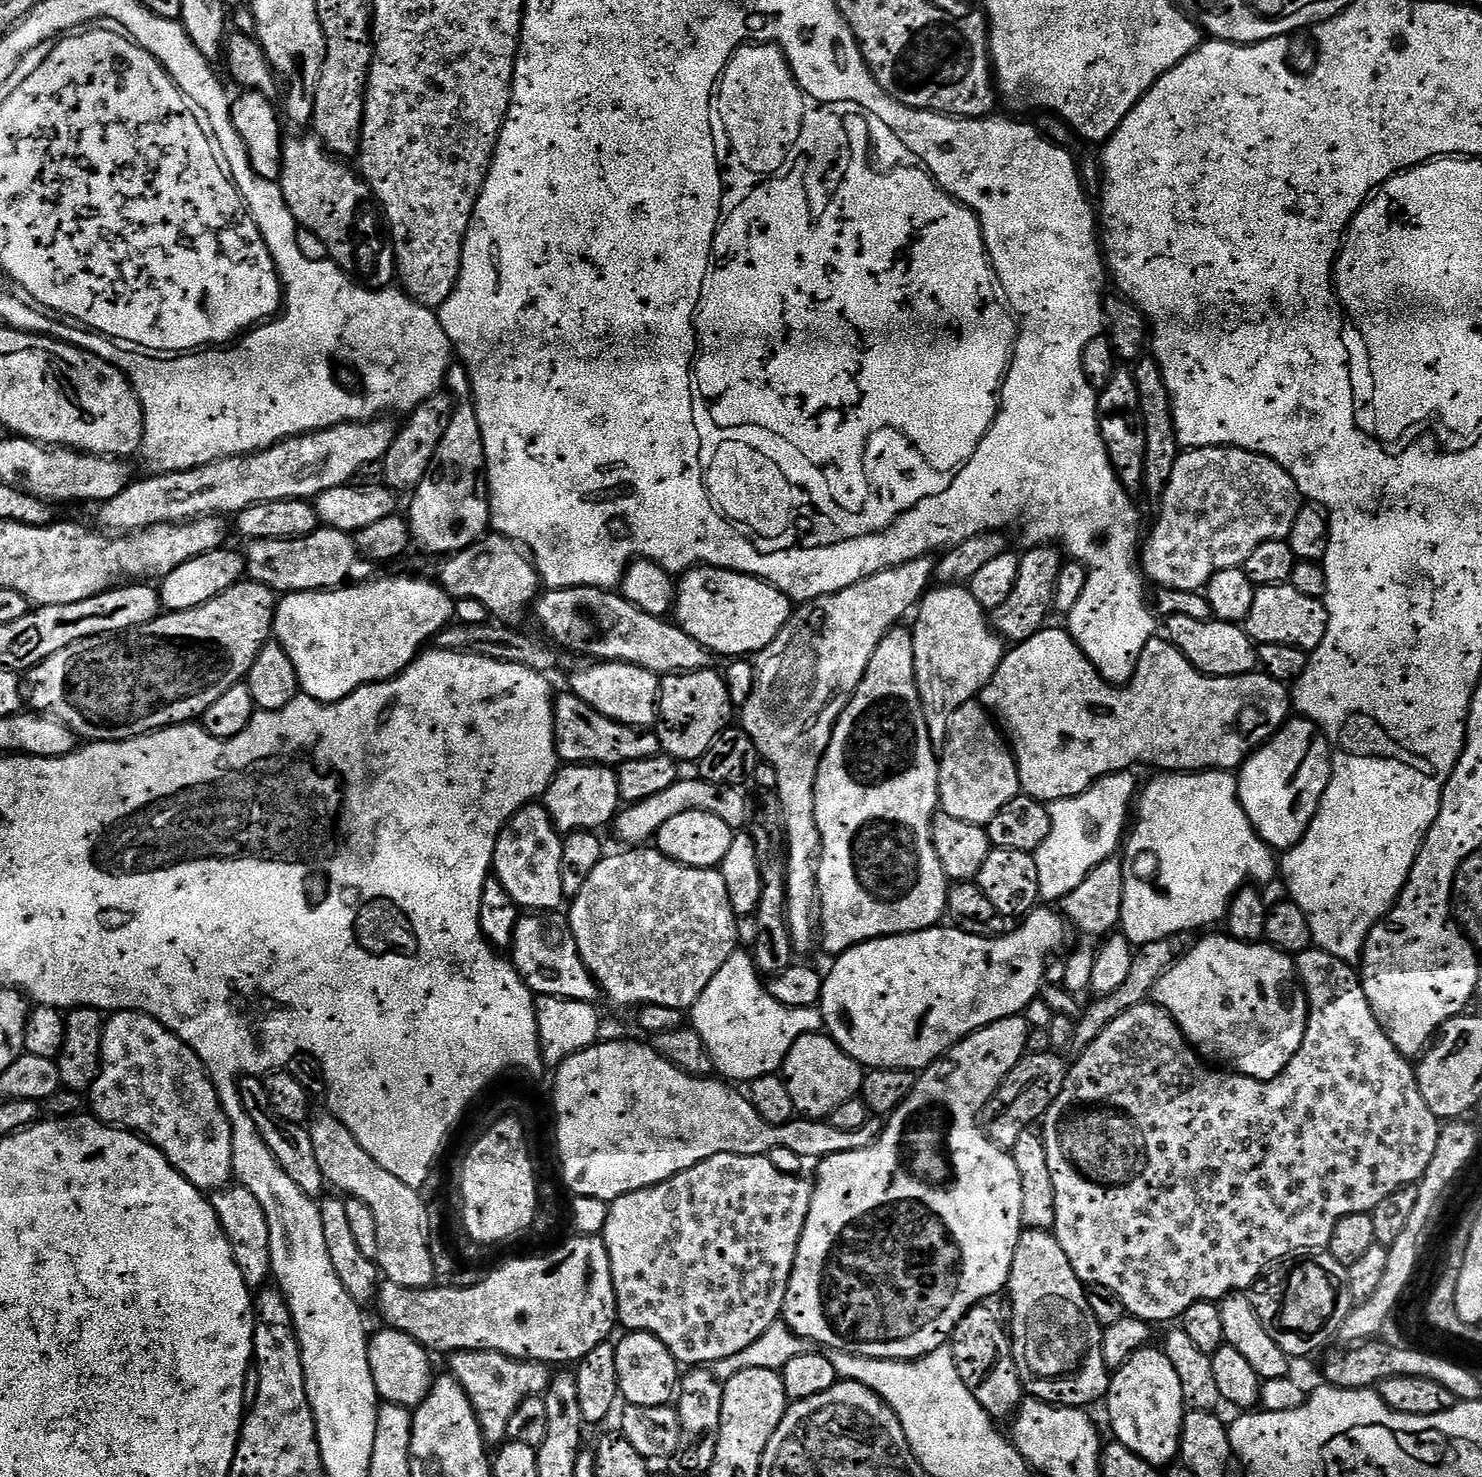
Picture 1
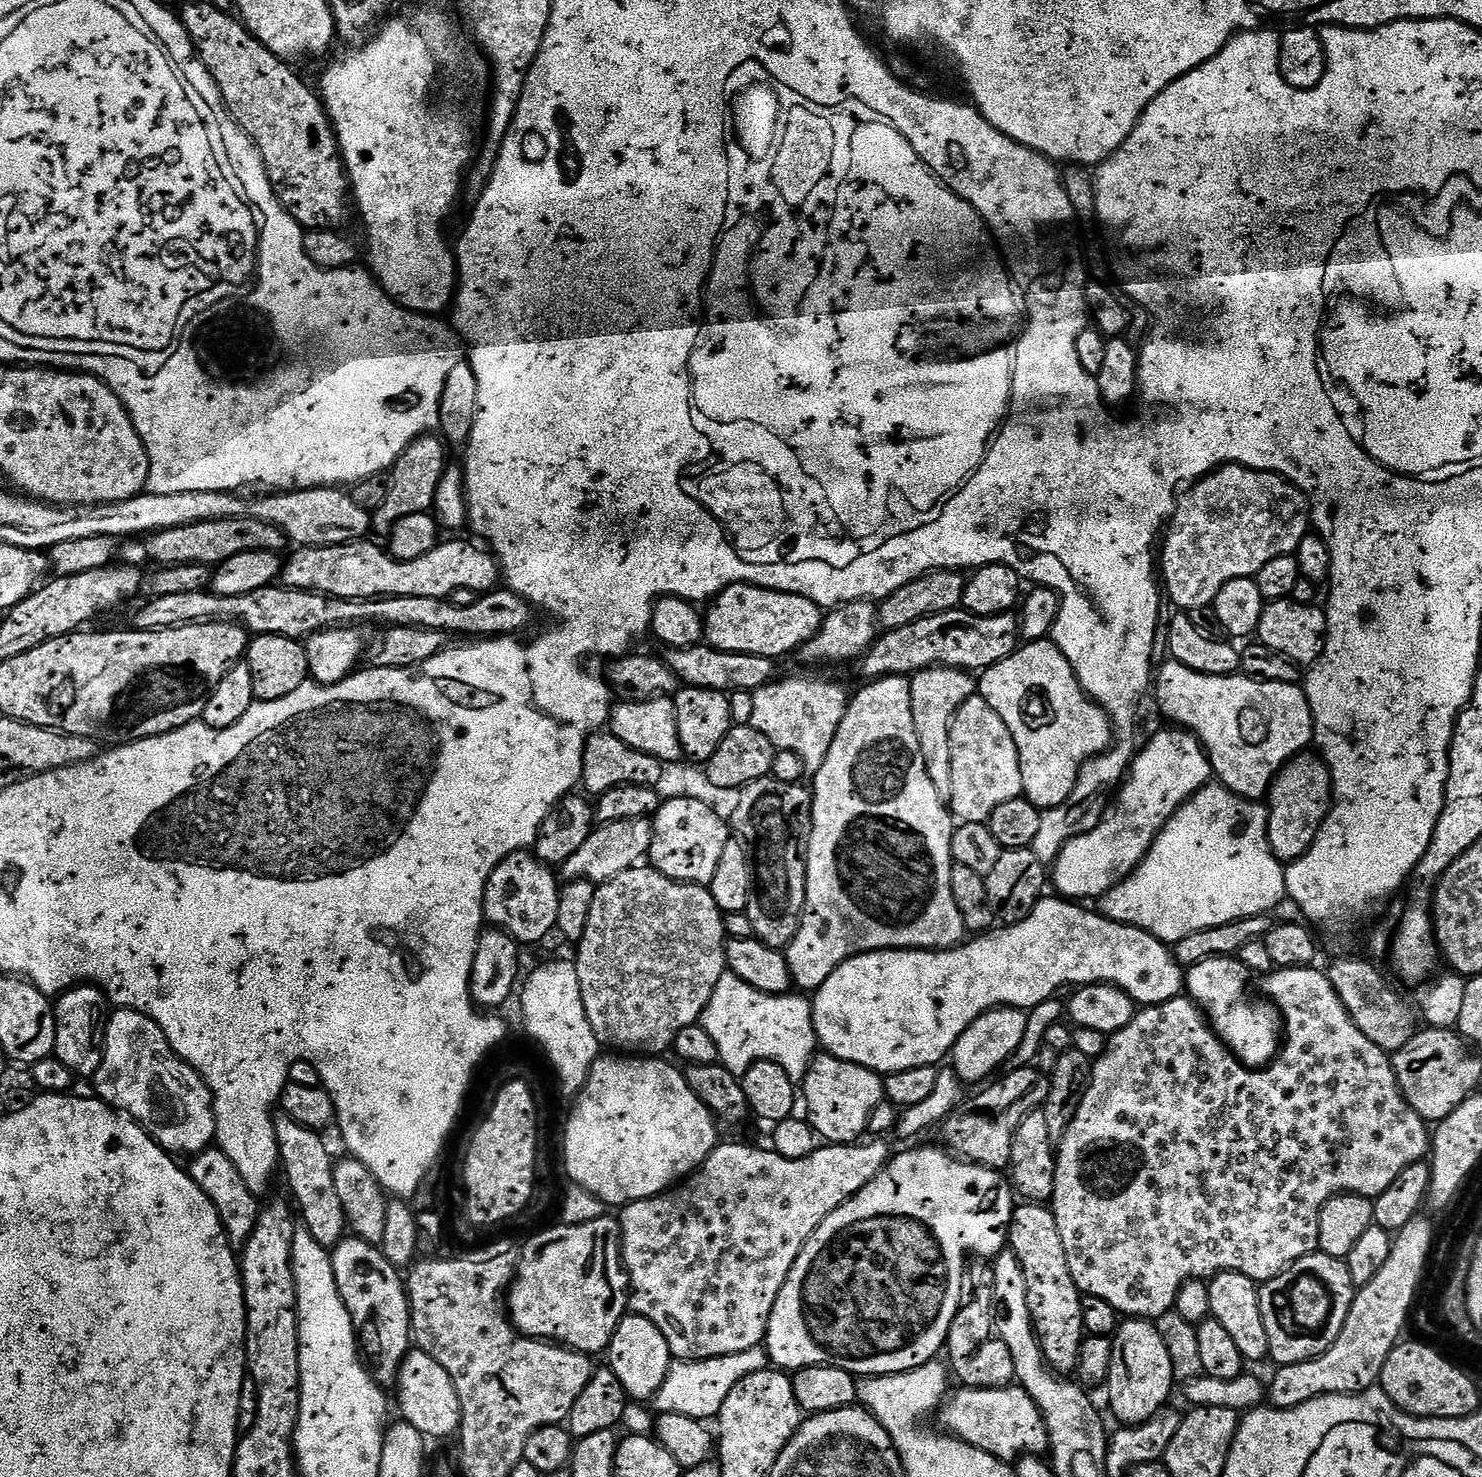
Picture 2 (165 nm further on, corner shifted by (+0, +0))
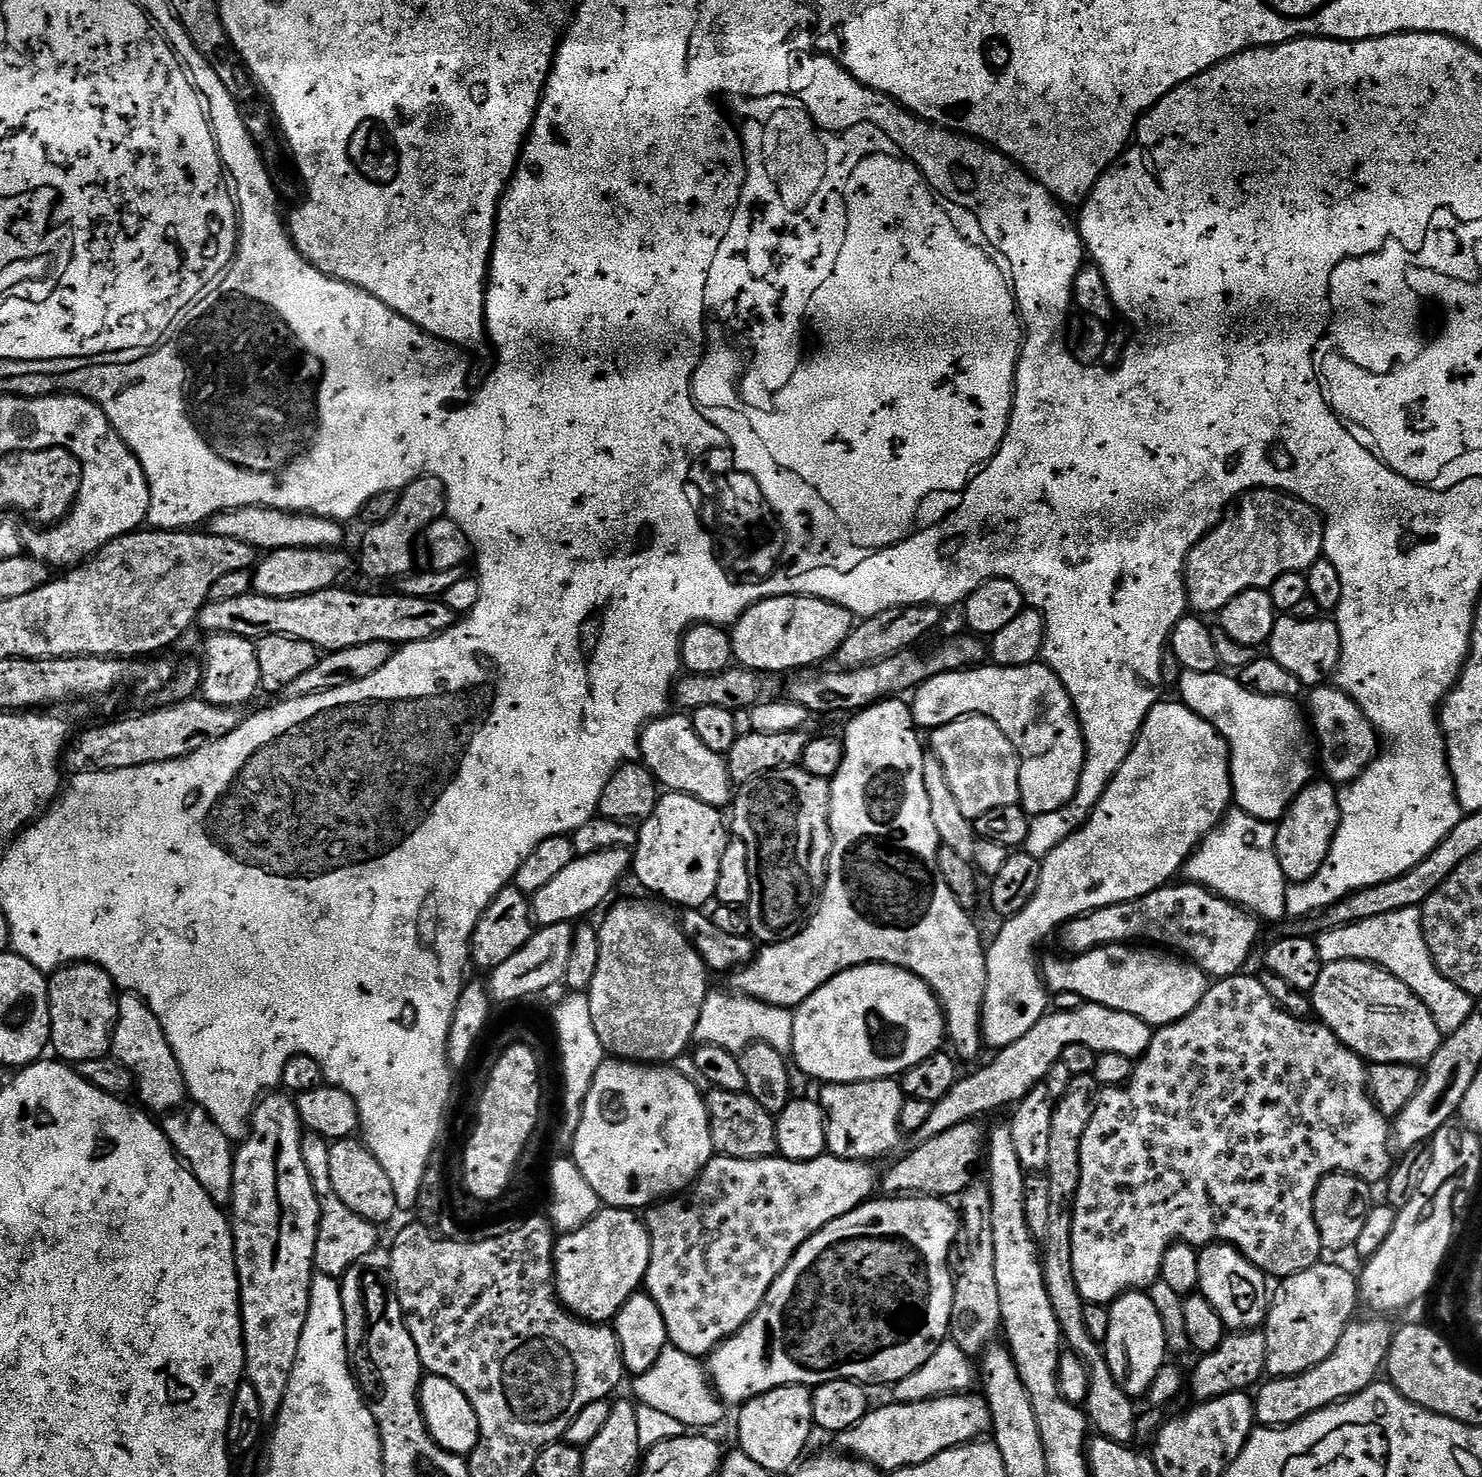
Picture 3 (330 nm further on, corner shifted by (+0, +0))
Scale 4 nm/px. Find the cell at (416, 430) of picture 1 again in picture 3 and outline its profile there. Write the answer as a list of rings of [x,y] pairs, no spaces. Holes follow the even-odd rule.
[[[419,476],[396,497],[394,514],[386,522],[369,524],[360,540],[360,568],[372,580],[399,581],[409,575],[416,564],[416,542],[430,522],[445,519],[448,511],[446,486],[436,476]]]

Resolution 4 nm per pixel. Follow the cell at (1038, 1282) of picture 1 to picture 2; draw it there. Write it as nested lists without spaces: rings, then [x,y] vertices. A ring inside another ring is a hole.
[[[1024,1202],[1021,1205],[1021,1208],[1020,1205],[1013,1207],[1007,1243],[1026,1274],[1026,1302],[1030,1306],[1032,1331],[1036,1333],[1048,1367],[1057,1374],[1072,1374],[1078,1366],[1078,1354],[1086,1335],[1082,1322],[1082,1302],[1080,1301],[1082,1293],[1070,1274],[1070,1266],[1066,1262],[1066,1250],[1062,1247],[1062,1234],[1058,1234],[1058,1222],[1054,1218],[1051,1207],[1031,1202]]]

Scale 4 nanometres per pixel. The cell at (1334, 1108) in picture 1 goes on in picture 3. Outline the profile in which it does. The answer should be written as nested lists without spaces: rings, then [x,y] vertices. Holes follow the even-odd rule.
[[[1237,974],[1217,979],[1207,994],[1182,1018],[1153,1031],[1150,1046],[1135,1061],[1132,1076],[1119,1088],[1101,1088],[1094,1118],[1082,1134],[1082,1182],[1074,1210],[1074,1282],[1089,1304],[1111,1305],[1125,1292],[1151,1289],[1160,1279],[1162,1258],[1177,1241],[1200,1250],[1210,1244],[1232,1244],[1258,1270],[1269,1278],[1293,1276],[1321,1263],[1322,1249],[1314,1222],[1314,1190],[1331,1172],[1348,1172],[1373,1186],[1383,1185],[1394,1167],[1394,1128],[1389,1117],[1376,1108],[1368,1091],[1366,1061],[1347,1048],[1326,1025],[1312,1018],[1286,1014],[1270,998],[1266,986],[1255,975]]]

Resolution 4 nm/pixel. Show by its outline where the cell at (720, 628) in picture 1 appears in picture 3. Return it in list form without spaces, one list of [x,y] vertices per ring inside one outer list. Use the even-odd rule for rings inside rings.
[[[768,596],[750,606],[731,625],[732,655],[741,668],[753,668],[759,672],[785,674],[795,668],[808,668],[811,664],[820,664],[823,660],[831,661],[836,651],[846,642],[854,627],[854,617],[842,606],[829,600],[820,600],[817,596]]]

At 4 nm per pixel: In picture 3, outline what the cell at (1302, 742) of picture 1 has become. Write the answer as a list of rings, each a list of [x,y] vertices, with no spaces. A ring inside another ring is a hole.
[[[1324,778],[1313,779],[1296,795],[1284,813],[1284,819],[1276,824],[1276,857],[1285,880],[1301,884],[1322,870],[1322,862],[1326,862],[1326,854],[1330,854],[1339,825],[1340,797],[1337,785]]]

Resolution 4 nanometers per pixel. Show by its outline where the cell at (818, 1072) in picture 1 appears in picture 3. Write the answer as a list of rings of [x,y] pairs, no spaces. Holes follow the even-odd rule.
[[[899,1079],[867,1080],[853,1084],[825,1084],[819,1089],[818,1103],[824,1110],[824,1118],[828,1126],[827,1151],[838,1158],[847,1160],[866,1160],[876,1162],[879,1156],[888,1156],[900,1144],[900,1115],[905,1102],[905,1095],[900,1089]]]

